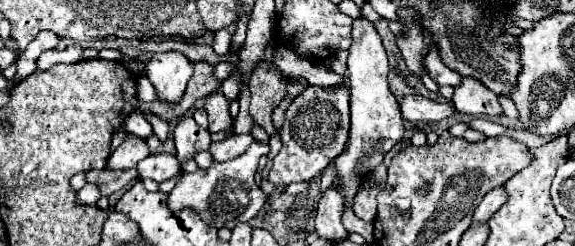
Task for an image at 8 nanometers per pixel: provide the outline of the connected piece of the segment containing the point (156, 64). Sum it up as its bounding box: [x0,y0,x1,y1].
[146,51,194,103]

